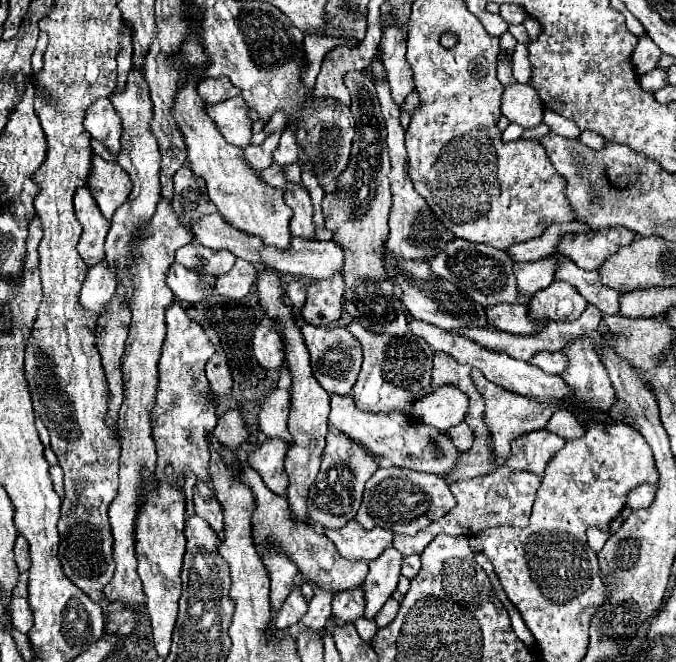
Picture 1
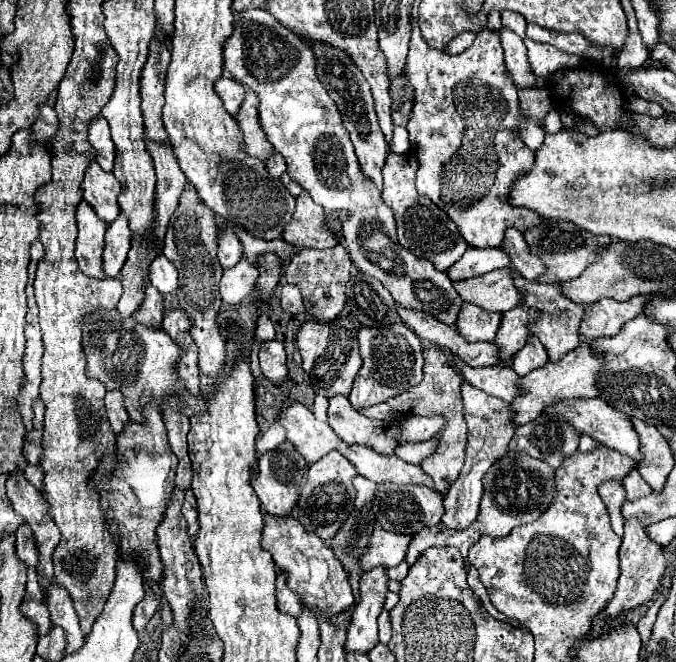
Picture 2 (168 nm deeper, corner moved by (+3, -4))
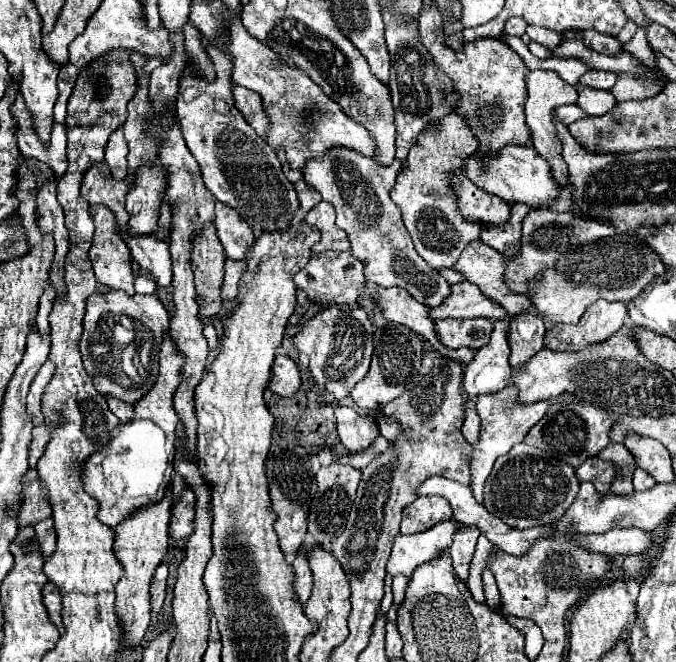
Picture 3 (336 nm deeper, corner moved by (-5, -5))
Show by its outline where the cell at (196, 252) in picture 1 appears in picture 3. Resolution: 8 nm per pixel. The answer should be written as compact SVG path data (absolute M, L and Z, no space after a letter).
M216 203L214 219L216 235L230 259L244 259L246 251L254 245L252 229L238 219L238 213L224 203Z

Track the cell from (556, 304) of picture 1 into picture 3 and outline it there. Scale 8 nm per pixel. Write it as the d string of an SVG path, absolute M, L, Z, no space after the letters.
M510 317L494 321L494 331L488 345L480 347L474 355L474 361L466 367L462 385L470 397L500 391L510 383L512 367L508 363L510 357L508 329Z

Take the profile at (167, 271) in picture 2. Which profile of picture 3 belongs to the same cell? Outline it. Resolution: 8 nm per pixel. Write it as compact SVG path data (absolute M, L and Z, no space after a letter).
M120 229L120 233L132 253L132 259L138 261L140 267L152 271L152 275L160 287L170 287L172 285L172 263L170 263L168 243L158 241L152 235L130 237L128 231L122 231L122 229Z

